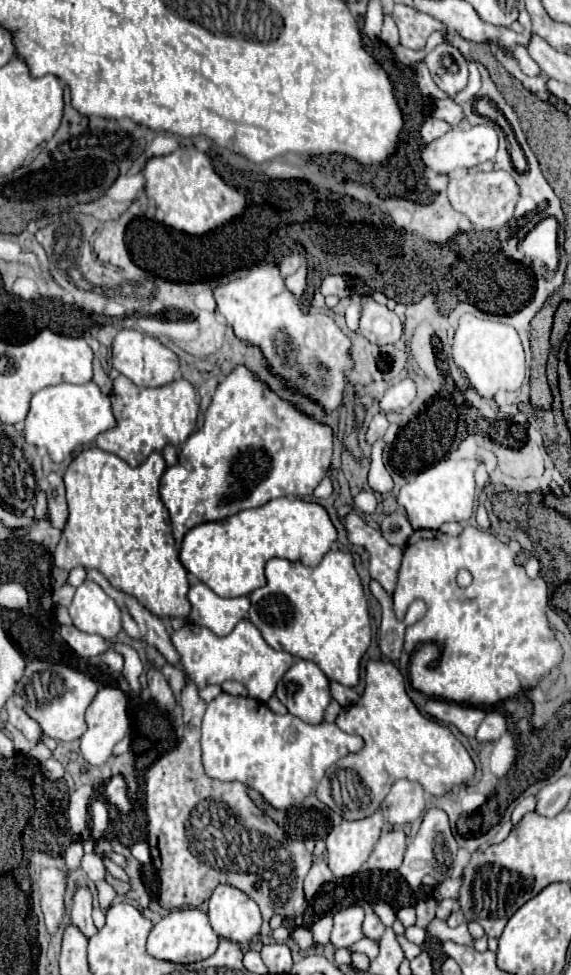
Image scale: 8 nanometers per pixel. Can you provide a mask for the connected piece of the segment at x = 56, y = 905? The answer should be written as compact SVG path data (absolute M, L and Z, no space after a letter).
M57 867L41 871L41 909L45 915L45 927L53 935L65 917L65 891L67 891L67 873Z

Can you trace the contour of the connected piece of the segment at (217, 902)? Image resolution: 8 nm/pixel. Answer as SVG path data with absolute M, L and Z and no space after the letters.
M219 885L213 891L209 899L209 921L219 937L239 945L253 941L261 929L257 903L231 885Z

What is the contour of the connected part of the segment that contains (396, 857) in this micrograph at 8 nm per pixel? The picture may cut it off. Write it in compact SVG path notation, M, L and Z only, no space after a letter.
M393 829L381 835L377 841L371 857L367 859L369 869L381 869L381 871L391 871L391 863L401 863L403 853L405 853L405 843L407 835L401 829Z

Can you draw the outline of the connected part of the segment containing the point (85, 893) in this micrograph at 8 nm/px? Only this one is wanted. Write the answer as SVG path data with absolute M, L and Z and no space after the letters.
M87 887L83 889L77 889L75 897L73 897L73 911L71 911L71 919L73 919L73 925L85 935L85 937L93 937L97 933L95 925L93 925L93 919L91 919L91 893Z

